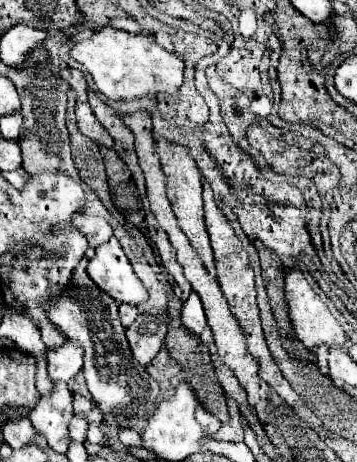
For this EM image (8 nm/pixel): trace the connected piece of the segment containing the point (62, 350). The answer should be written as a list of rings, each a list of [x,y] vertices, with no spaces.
[[[67,341],[57,351],[47,353],[47,375],[53,383],[67,383],[75,377],[83,367],[83,349],[71,341]]]

